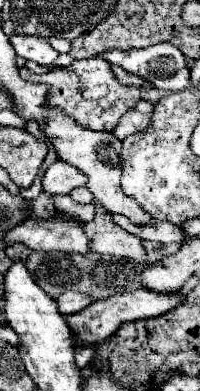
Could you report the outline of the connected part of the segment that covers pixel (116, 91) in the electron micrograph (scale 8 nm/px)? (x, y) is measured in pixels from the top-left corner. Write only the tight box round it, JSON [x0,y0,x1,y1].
[19,57,141,131]

